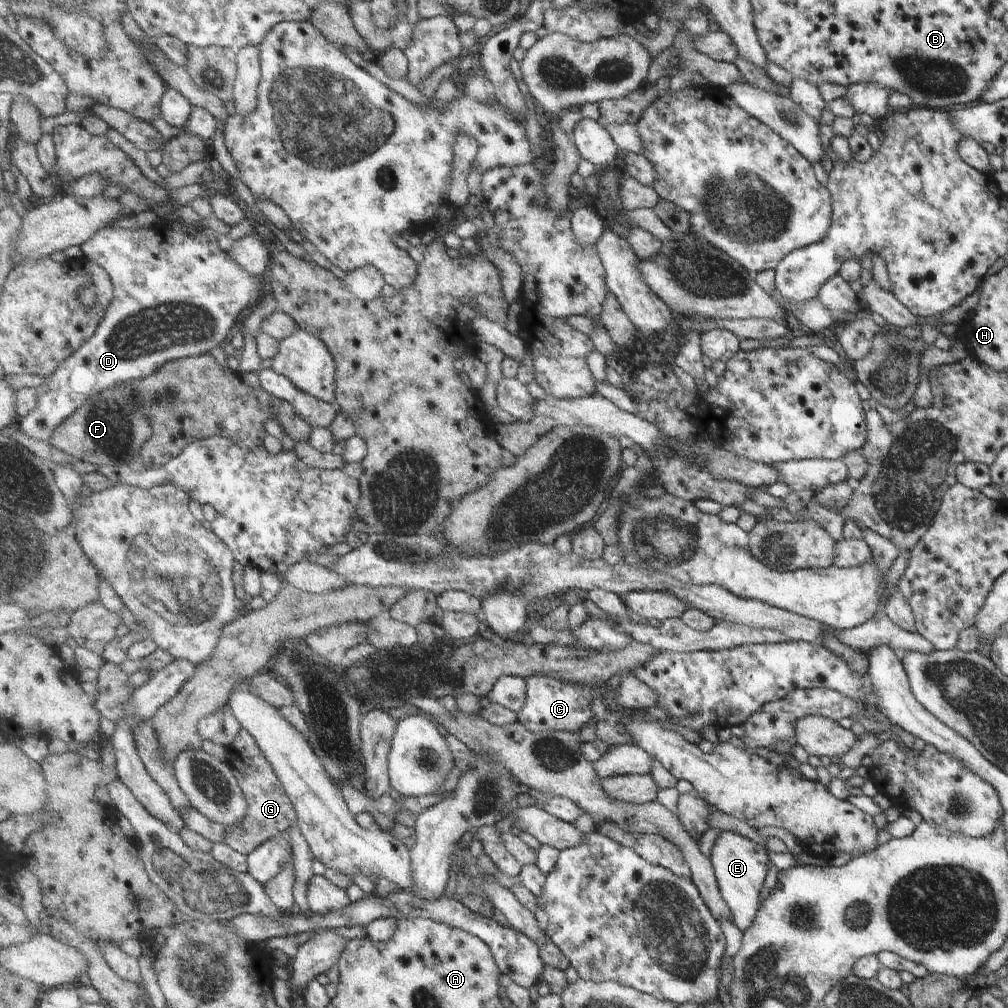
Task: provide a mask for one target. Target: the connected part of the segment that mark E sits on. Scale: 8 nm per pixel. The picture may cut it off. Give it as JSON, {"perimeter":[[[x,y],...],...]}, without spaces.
{"perimeter":[[[722,831],[717,836],[708,858],[715,874],[719,896],[723,898],[723,902],[727,904],[727,908],[731,912],[732,923],[741,932],[749,929],[758,910],[762,908],[759,893],[763,886],[767,866],[770,864],[766,848],[753,844],[753,841],[749,842],[747,838],[739,836],[739,834]]]}

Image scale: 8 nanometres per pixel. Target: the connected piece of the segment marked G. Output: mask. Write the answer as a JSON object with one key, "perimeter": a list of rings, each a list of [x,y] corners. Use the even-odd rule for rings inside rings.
{"perimeter":[[[242,729],[233,744],[225,748],[224,762],[229,768],[234,770],[237,782],[242,785],[244,794],[250,805],[245,820],[239,822],[237,826],[227,826],[227,838],[225,843],[231,845],[235,850],[248,855],[264,842],[269,842],[271,838],[278,837],[283,830],[291,830],[291,826],[298,826],[298,811],[295,803],[291,802],[290,794],[287,794],[283,786],[282,779],[275,772],[274,766],[271,766],[266,755],[263,754],[262,747],[249,734],[247,730]]]}

